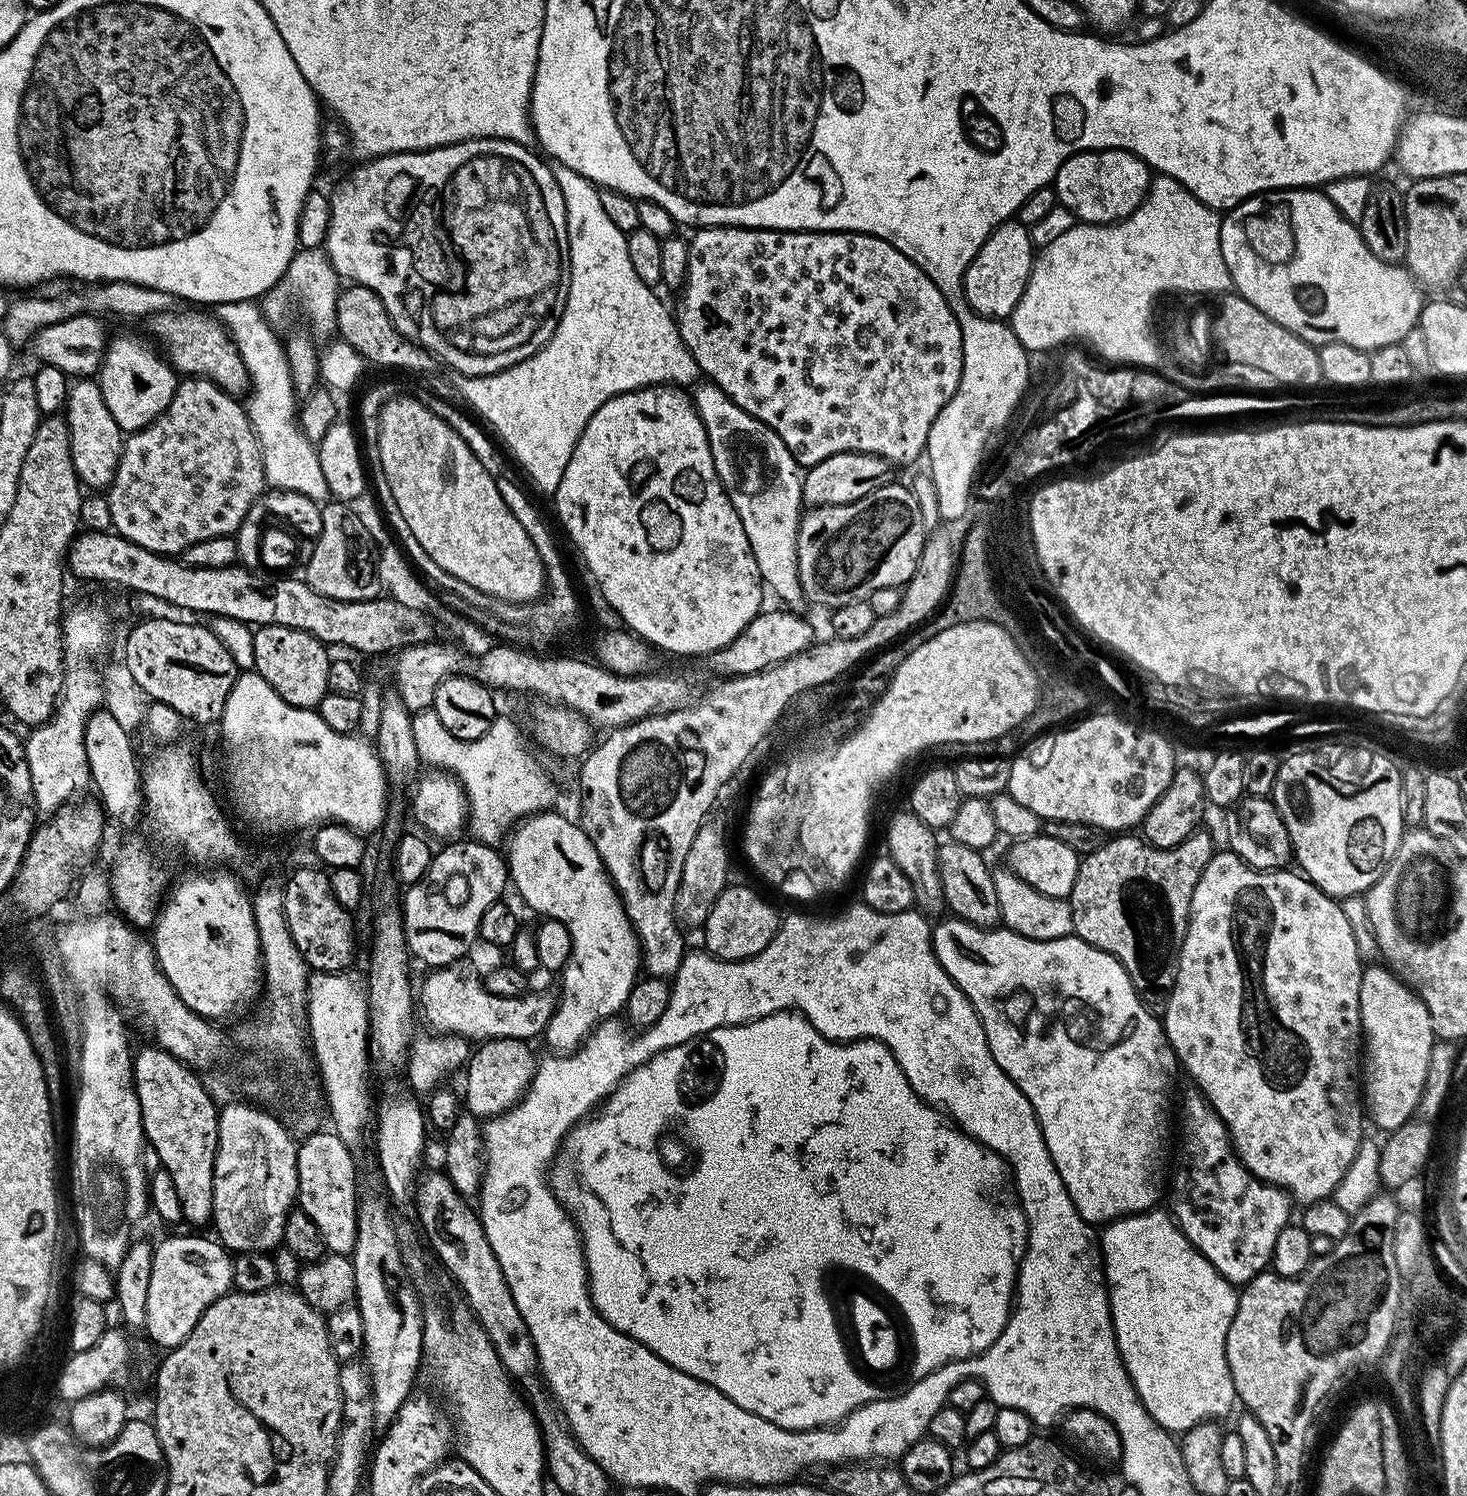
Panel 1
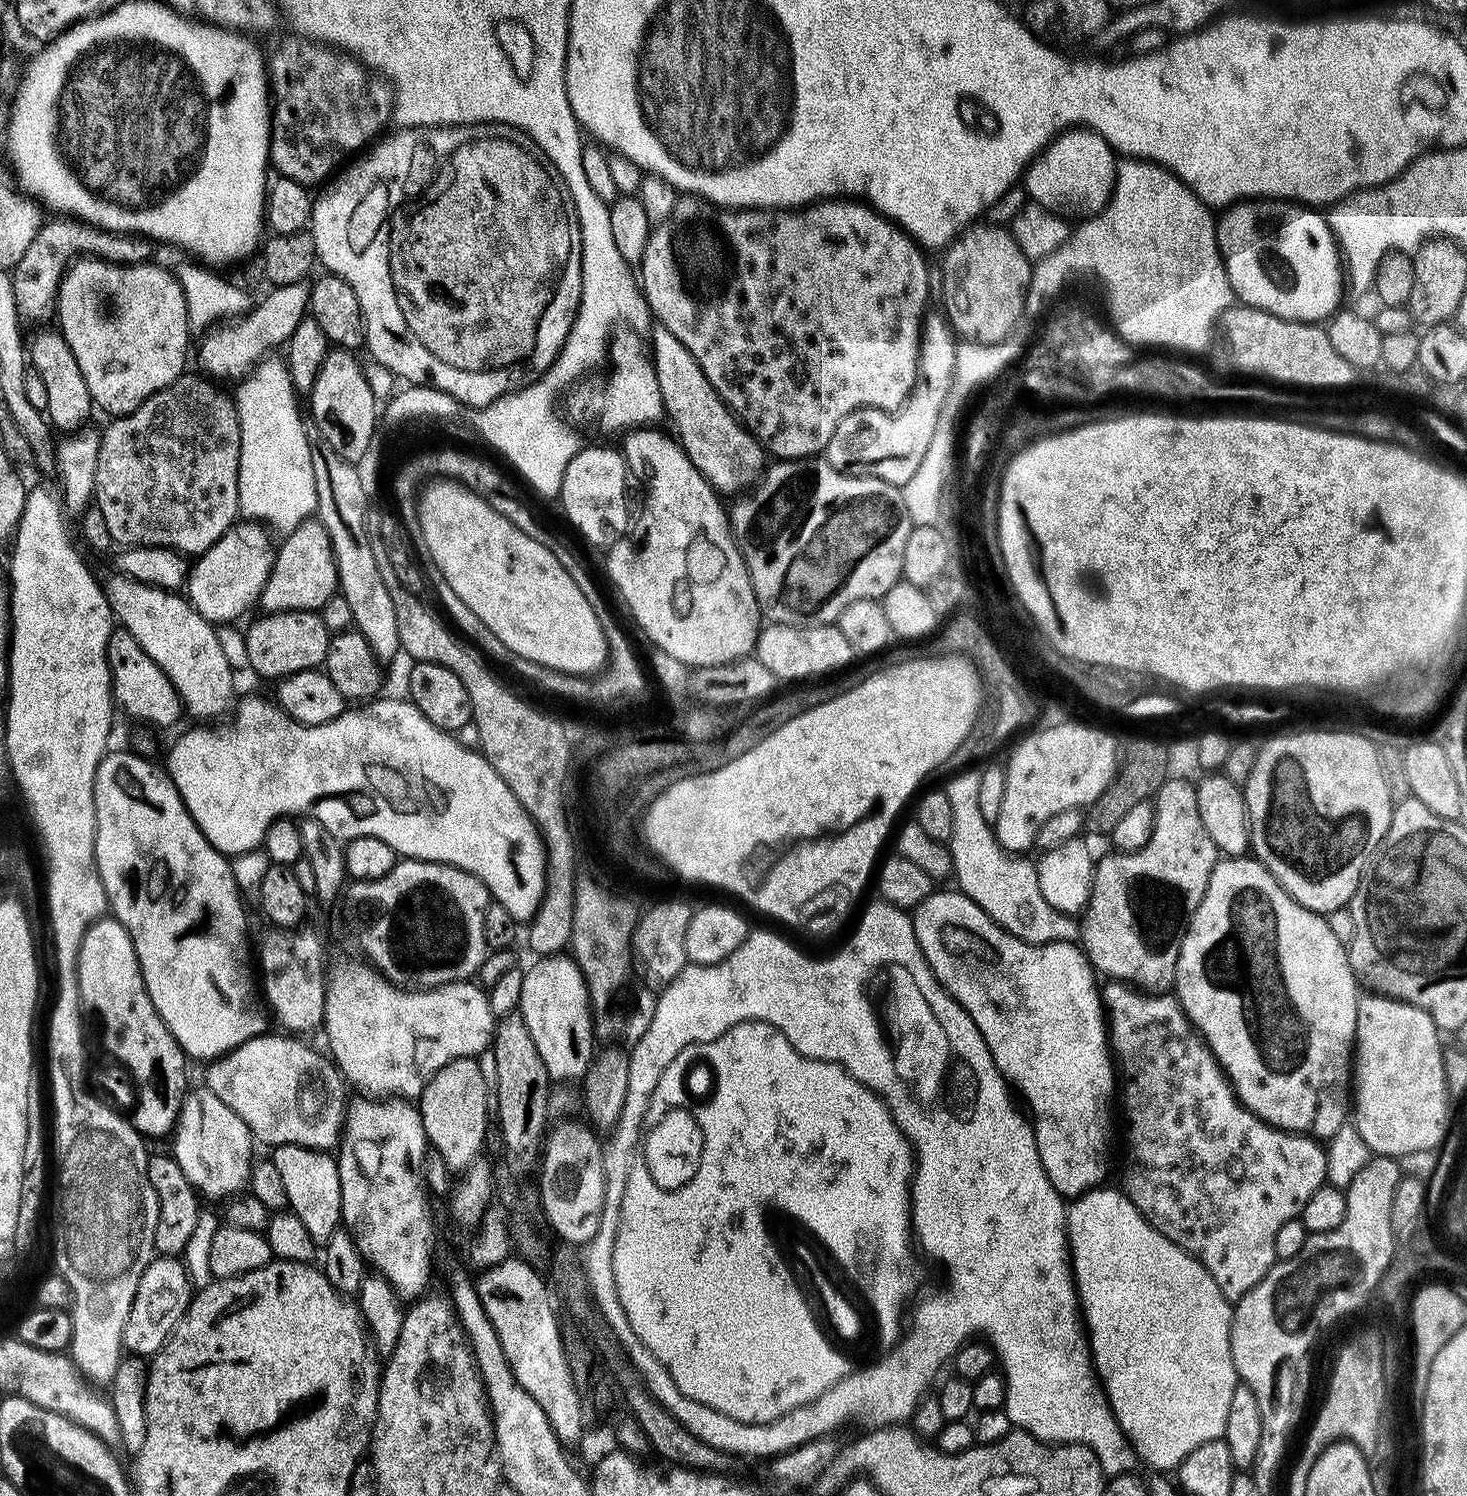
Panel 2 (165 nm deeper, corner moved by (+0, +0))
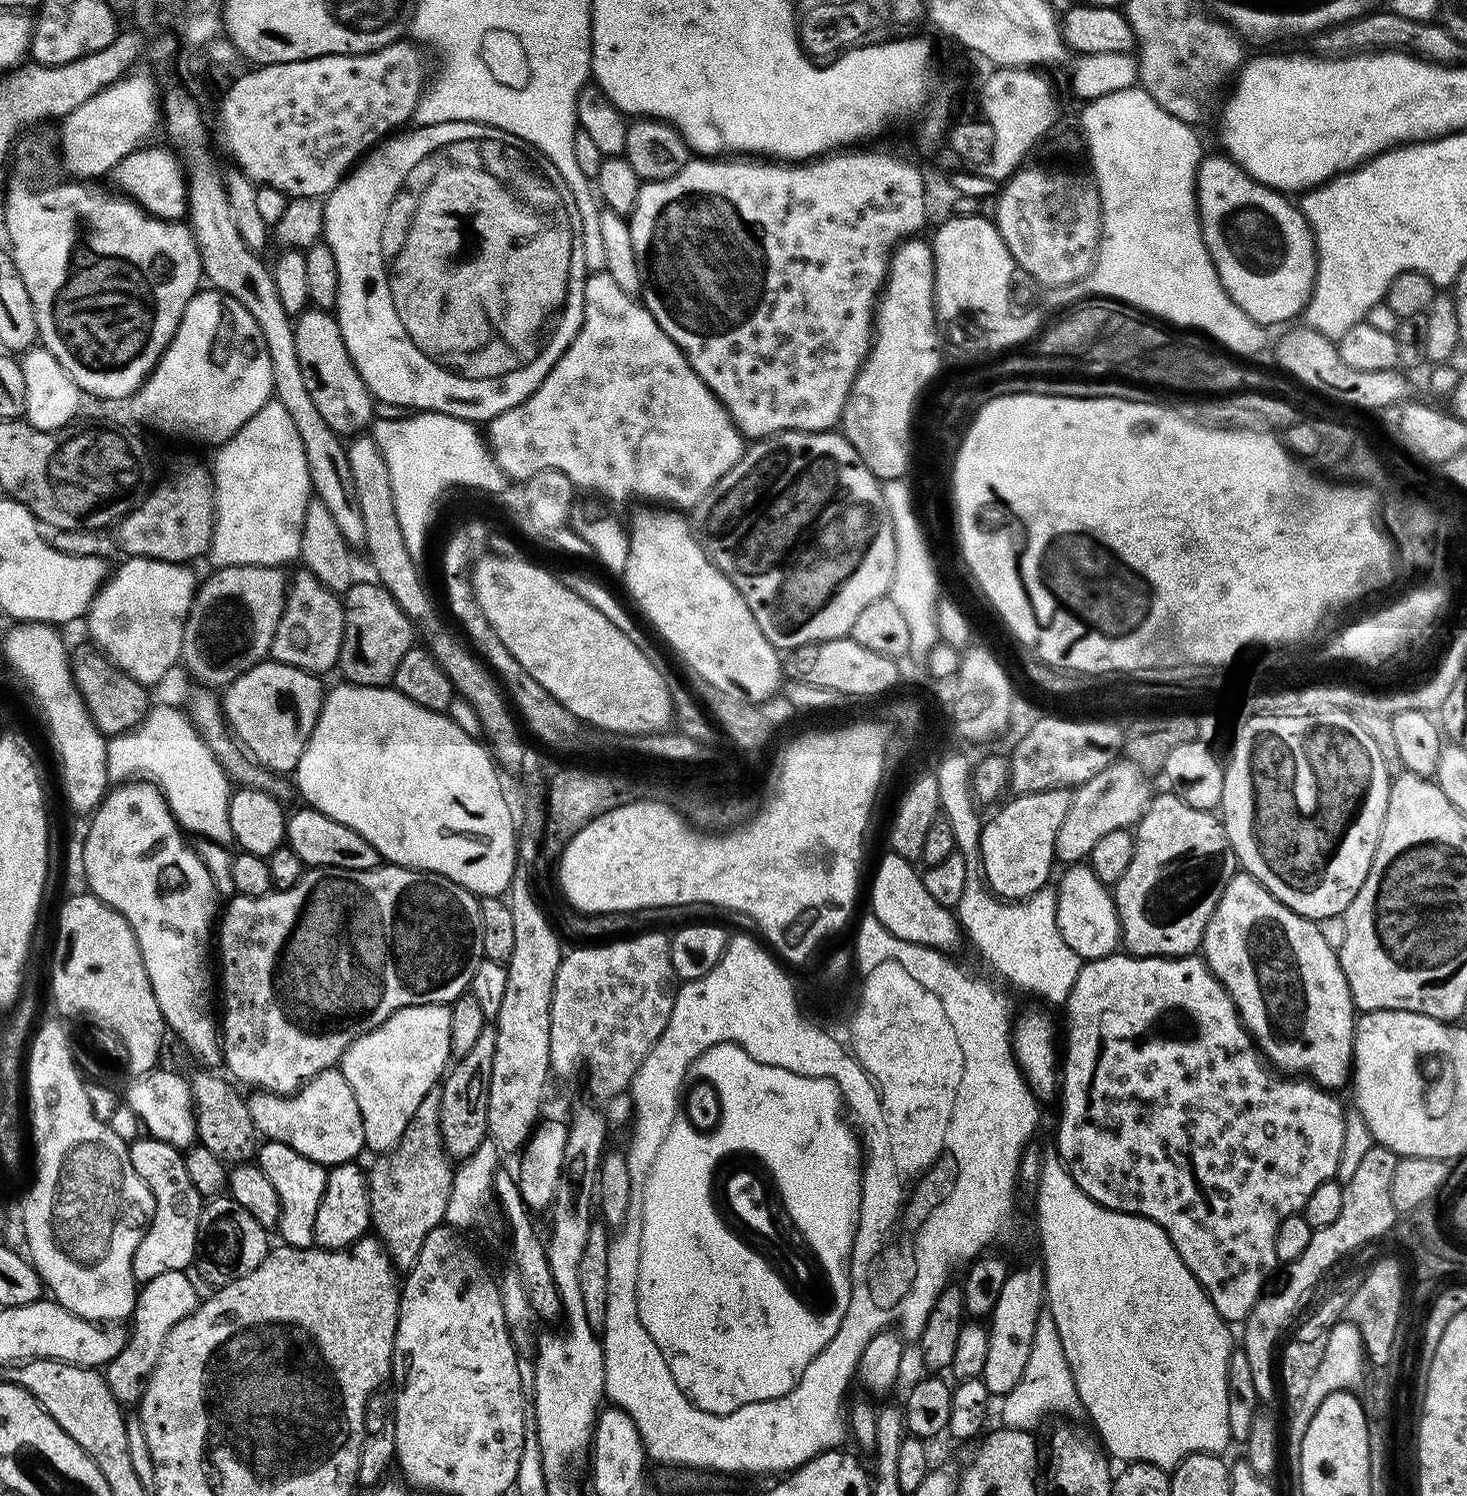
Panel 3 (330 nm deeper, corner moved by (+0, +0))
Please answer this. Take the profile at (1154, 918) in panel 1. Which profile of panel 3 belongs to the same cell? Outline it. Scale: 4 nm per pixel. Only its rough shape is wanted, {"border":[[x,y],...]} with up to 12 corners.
{"border":[[1171,790],[1114,885],[1134,956],[1191,956],[1238,871],[1215,811]]}

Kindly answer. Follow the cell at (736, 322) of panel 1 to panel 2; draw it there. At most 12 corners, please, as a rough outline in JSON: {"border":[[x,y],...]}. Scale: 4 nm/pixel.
{"border":[[684,194],[649,313],[782,460],[920,374],[925,253],[855,198]]}

